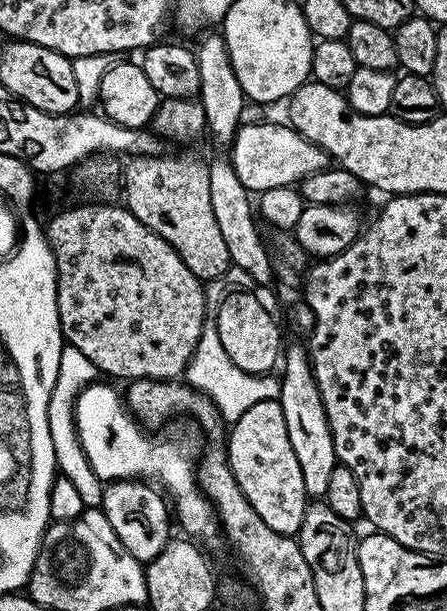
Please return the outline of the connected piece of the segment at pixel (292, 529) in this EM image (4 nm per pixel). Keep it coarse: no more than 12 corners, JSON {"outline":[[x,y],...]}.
{"outline":[[278,399],[229,428],[226,456],[260,521],[297,536],[304,476]]}

